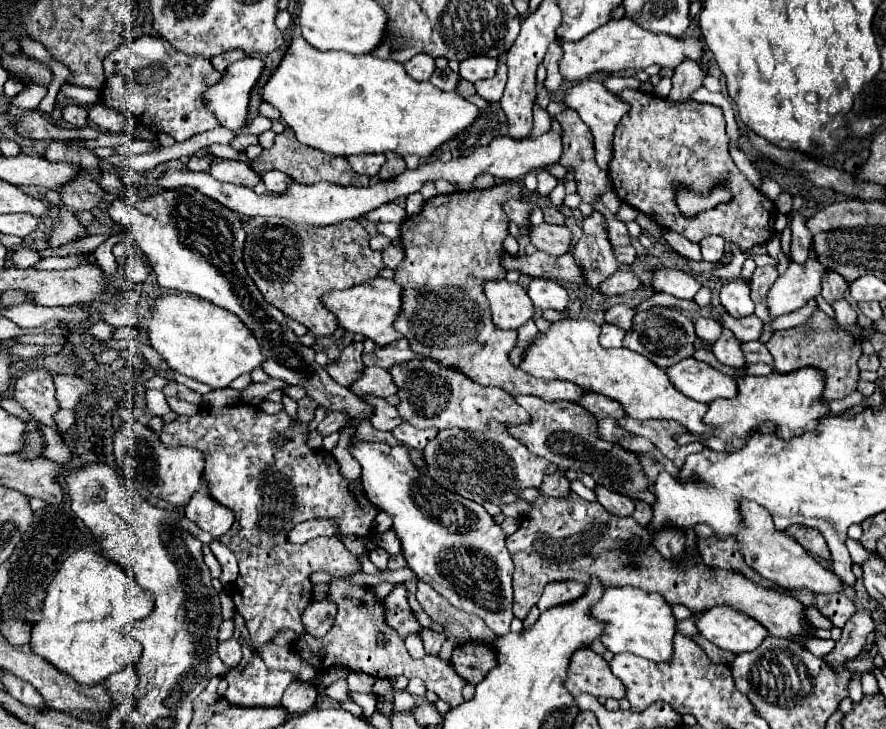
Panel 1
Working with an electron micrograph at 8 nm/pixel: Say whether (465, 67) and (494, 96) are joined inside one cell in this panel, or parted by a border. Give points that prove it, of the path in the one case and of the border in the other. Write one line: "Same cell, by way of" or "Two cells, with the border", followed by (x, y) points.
Two cells, with the border (474, 83), (478, 82), (479, 80), (493, 78), (493, 76), (495, 76), (496, 74), (499, 60)

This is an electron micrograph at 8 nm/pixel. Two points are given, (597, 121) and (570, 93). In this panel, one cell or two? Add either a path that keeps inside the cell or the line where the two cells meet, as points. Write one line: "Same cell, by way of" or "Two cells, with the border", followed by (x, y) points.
Same cell, by way of (593, 121), (588, 107)

